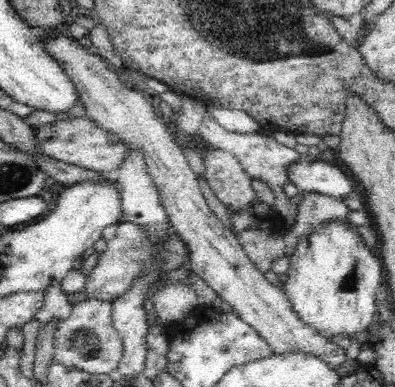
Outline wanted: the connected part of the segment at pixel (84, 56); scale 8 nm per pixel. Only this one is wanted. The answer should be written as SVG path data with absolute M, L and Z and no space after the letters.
M60 36L58 39L45 39L44 43L47 53L68 75L86 113L103 129L119 135L122 141L140 145L146 152L150 174L154 176L160 198L170 214L175 235L187 251L186 263L190 268L198 272L246 323L256 328L268 340L272 350L283 352L288 348L302 348L316 352L336 367L344 363L348 359L348 349L326 337L324 331L310 326L304 316L296 312L296 306L284 289L264 277L264 271L250 258L238 236L210 209L199 178L196 178L183 150L174 141L174 132L158 118L148 95L122 83L118 73L109 69L95 51L82 48L76 40Z

